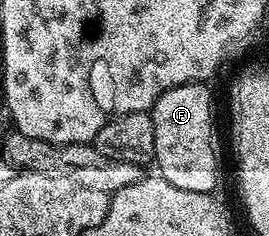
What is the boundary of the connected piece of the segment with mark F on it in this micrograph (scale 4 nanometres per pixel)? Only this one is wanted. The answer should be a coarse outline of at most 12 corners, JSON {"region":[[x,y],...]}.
{"region":[[206,83],[165,90],[149,109],[158,175],[214,193]]}

